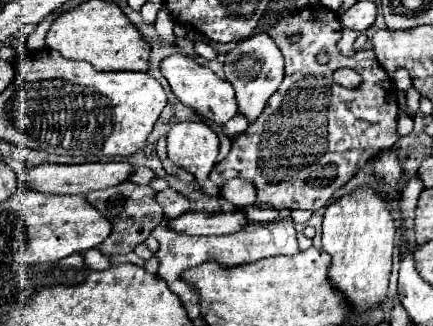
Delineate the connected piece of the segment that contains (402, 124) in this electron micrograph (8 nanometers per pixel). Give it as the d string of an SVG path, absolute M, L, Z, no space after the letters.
M400 110L397 121L398 134L401 137L407 136L412 132L413 128L414 128L414 120Z

